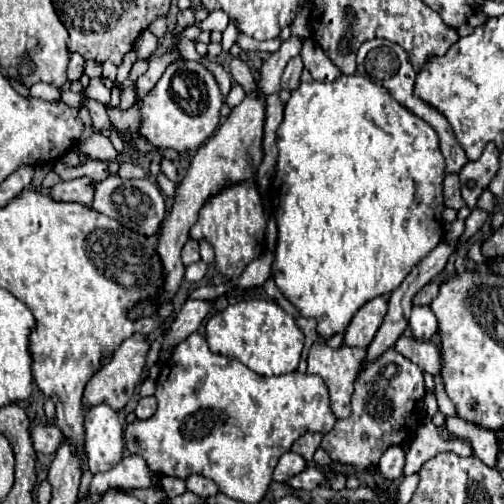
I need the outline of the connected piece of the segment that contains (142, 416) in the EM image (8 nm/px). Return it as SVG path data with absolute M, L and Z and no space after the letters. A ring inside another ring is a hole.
M147 396L147 398L141 398L137 408L135 408L135 414L139 420L147 420L155 414L155 408L157 408L157 400L155 396Z

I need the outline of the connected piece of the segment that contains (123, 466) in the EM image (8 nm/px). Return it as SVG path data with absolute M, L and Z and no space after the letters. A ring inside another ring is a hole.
M127 456L115 468L95 474L89 486L89 494L93 492L103 494L109 488L119 488L119 490L149 488L155 480L157 476L149 470L149 466L141 456Z

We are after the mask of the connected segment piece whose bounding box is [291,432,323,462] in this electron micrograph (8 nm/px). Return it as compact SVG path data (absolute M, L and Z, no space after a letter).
M311 432L311 434L305 434L305 436L301 436L295 444L293 444L293 452L297 452L297 454L301 454L307 462L313 462L313 454L315 454L315 450L319 448L319 444L321 444L321 434L317 434L317 432Z

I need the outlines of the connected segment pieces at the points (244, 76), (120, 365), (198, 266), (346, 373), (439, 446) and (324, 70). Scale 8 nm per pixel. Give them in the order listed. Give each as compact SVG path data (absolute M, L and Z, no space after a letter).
M233 58L231 64L229 64L229 68L231 68L231 76L233 76L233 80L235 80L237 84L241 84L247 92L249 92L249 90L255 90L253 72L249 70L249 66L247 66L241 58Z
M133 334L131 338L127 338L111 356L111 360L91 376L91 380L85 384L83 390L83 404L87 408L93 408L97 404L109 404L113 410L123 410L125 404L129 402L129 398L135 394L135 386L141 378L141 370L145 366L145 356L147 356L149 344L145 340L145 336L141 334Z
M199 260L199 262L195 262L195 264L191 264L191 266L187 268L185 280L189 280L189 282L199 282L199 280L205 276L205 272L207 272L207 264L205 264L203 260Z
M315 342L307 358L307 374L319 374L331 396L331 408L337 418L347 418L351 414L351 396L355 386L355 376L365 362L365 348L331 348L325 342Z
M423 418L415 432L415 438L407 450L403 474L405 476L417 474L419 468L423 466L423 462L427 462L429 458L433 458L441 452L455 452L457 456L463 456L463 458L473 456L473 448L467 440L443 440L439 436L439 432L435 430L433 422L429 418Z
M307 40L303 44L303 50L301 50L301 60L305 64L305 68L311 72L311 76L315 80L321 80L321 82L331 82L335 80L337 76L341 76L341 70L331 64L329 56L323 52L323 48L319 48L313 40Z

